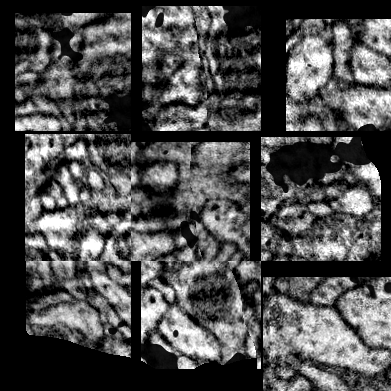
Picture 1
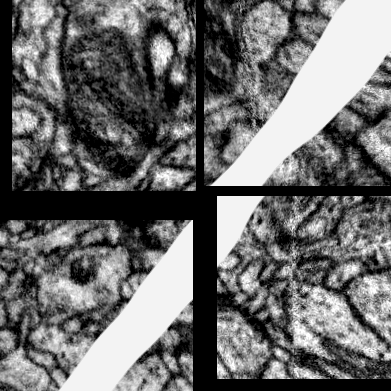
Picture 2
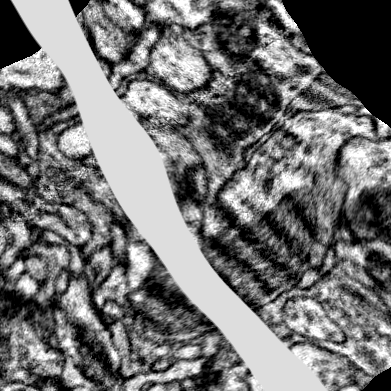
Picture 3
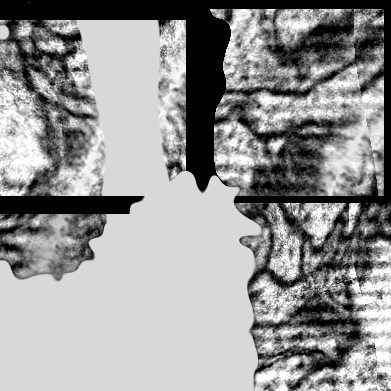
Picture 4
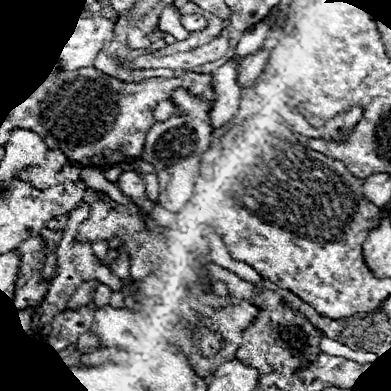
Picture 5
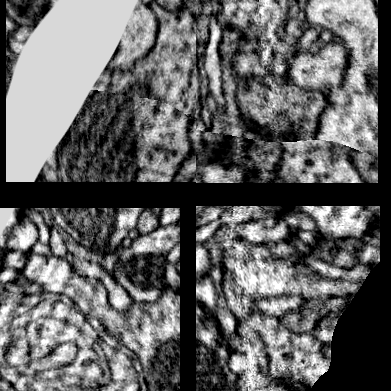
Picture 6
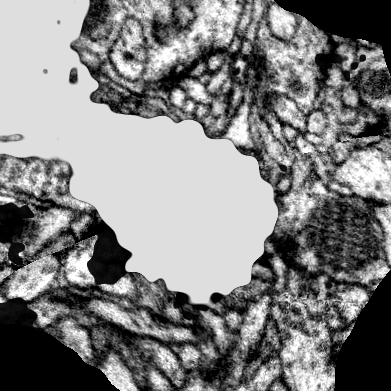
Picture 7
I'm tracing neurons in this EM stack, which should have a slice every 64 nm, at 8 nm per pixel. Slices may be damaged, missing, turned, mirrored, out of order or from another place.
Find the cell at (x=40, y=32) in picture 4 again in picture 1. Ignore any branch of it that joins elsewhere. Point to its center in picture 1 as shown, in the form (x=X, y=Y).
(x=327, y=294)

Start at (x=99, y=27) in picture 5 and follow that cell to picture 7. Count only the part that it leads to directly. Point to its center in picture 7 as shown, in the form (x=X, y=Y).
(x=372, y=173)

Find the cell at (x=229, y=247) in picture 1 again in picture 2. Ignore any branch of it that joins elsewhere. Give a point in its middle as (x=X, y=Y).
(x=249, y=280)

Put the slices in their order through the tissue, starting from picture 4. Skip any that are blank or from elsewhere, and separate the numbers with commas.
4, 2, 1, 3, 7, 5, 6

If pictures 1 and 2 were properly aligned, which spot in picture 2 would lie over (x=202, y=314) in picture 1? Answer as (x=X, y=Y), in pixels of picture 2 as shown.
(x=223, y=358)

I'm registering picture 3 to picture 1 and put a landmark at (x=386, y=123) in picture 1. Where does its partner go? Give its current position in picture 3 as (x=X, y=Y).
(x=102, y=35)

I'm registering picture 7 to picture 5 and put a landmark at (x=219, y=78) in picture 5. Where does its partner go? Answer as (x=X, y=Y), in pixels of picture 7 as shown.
(x=239, y=137)

